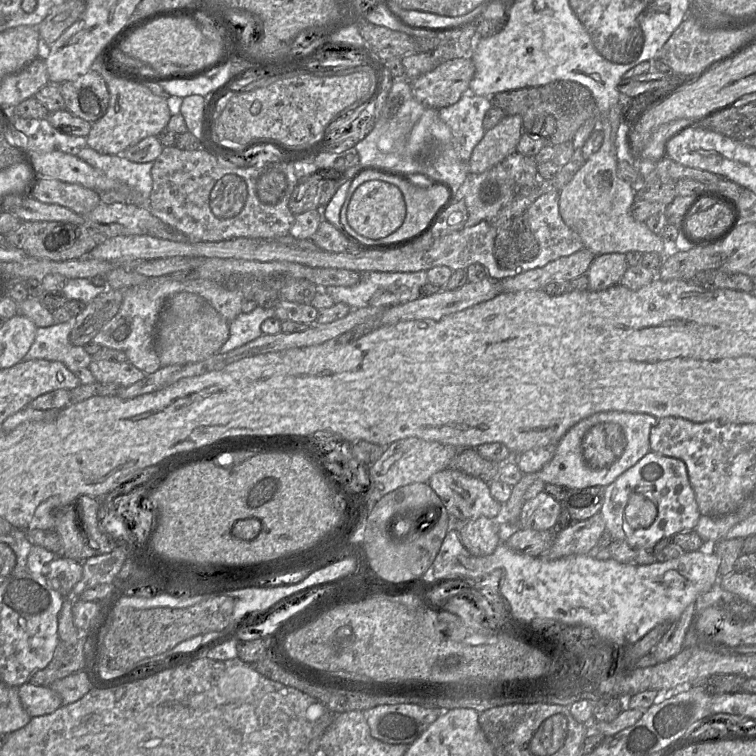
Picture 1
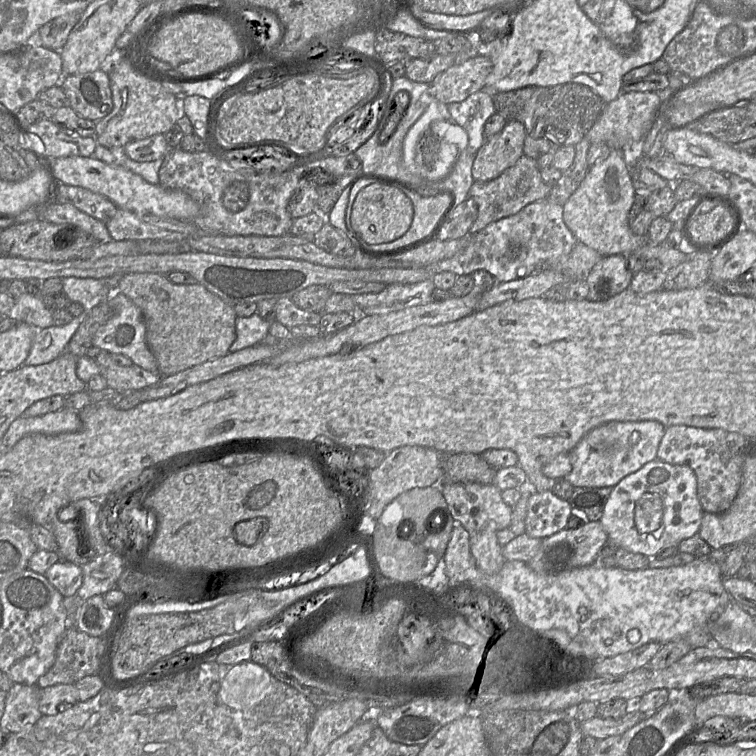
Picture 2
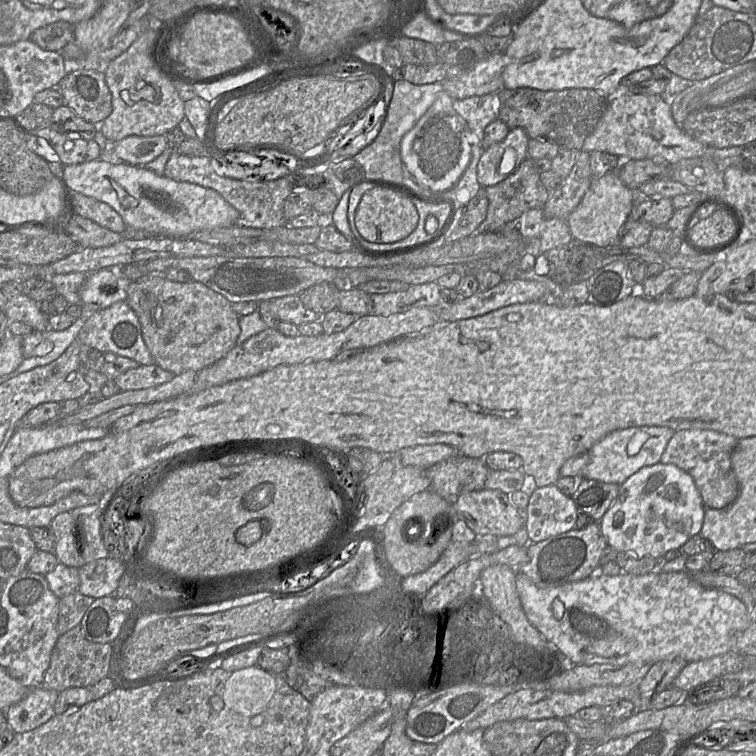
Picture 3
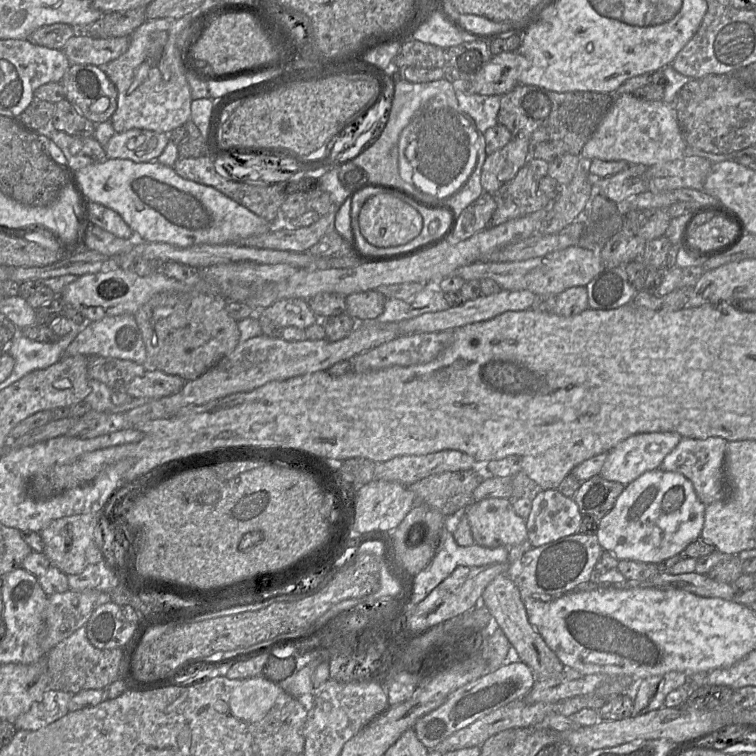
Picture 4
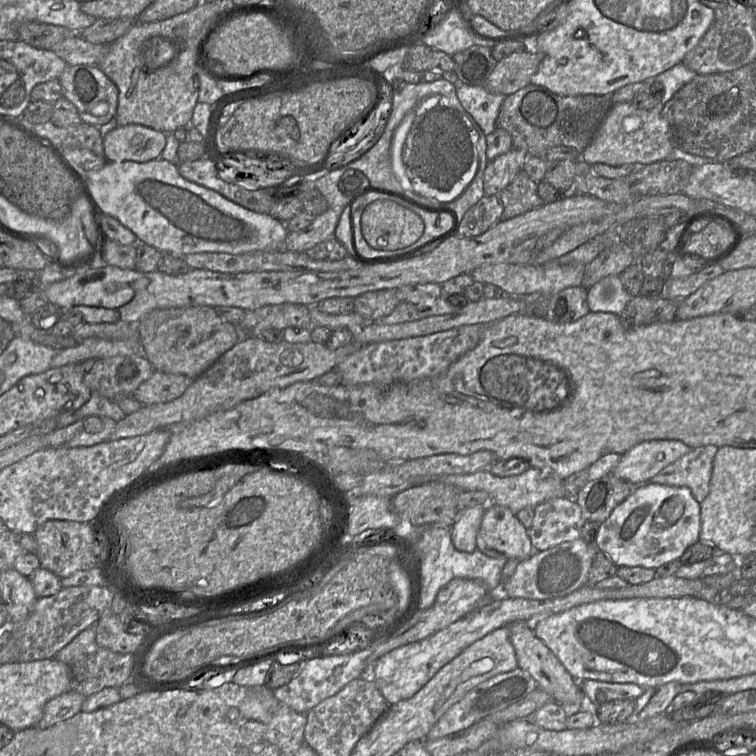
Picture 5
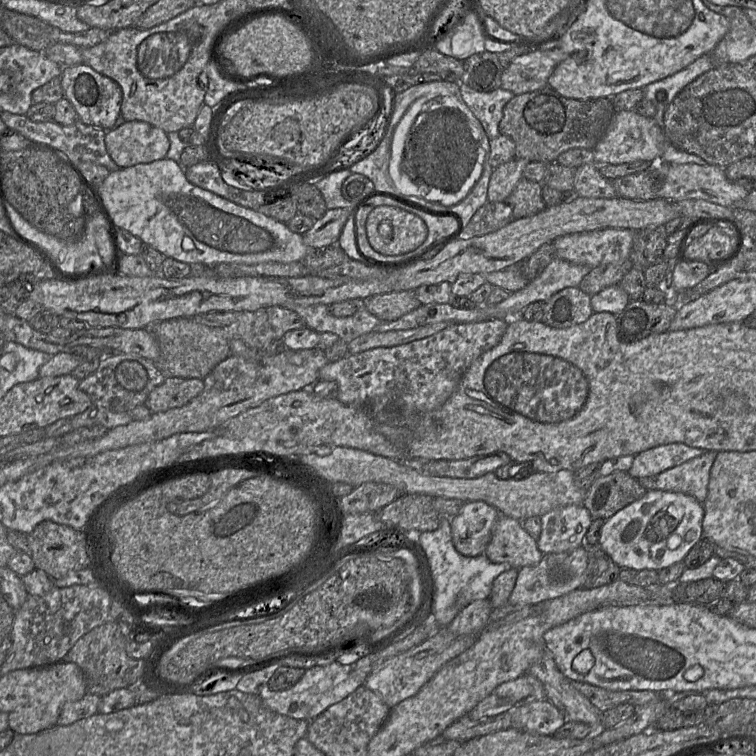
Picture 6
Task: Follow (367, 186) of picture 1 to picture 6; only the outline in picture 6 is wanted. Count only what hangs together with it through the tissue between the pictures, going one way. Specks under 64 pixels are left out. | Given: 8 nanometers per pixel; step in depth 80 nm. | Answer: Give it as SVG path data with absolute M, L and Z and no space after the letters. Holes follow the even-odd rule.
M376 206L366 219L366 235L370 246L385 256L404 255L426 240L425 222L400 207Z

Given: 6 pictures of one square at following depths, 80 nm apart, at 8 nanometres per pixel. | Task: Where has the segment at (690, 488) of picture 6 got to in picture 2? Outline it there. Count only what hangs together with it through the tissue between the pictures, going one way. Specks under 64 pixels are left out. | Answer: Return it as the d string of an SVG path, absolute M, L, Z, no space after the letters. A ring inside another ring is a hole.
M686 425L666 427L657 458L663 462L689 466L696 475L697 494L704 512L720 514L727 511L737 497L743 474L745 452L751 440L719 428L698 428Z

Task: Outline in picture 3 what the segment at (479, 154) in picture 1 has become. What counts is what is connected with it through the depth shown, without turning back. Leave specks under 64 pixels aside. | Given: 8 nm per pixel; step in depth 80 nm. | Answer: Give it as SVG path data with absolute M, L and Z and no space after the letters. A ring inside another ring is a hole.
M525 129L509 130L506 138L483 150L477 165L477 179L484 187L494 186L516 172L528 158L529 136Z

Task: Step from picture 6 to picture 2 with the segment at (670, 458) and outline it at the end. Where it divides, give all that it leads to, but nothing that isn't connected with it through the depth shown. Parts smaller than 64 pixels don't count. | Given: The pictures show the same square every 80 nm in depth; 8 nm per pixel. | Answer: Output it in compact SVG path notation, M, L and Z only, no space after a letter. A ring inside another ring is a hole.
M654 420L612 421L598 426L586 434L568 453L572 470L565 480L574 487L615 487L627 475L638 471L657 458L657 451L666 427Z

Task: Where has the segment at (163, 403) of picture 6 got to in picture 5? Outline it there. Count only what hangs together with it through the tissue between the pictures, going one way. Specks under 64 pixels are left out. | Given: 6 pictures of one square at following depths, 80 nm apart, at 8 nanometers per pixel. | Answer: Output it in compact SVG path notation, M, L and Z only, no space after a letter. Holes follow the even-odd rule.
M155 370L148 380L140 384L132 396L142 405L170 402L180 397L192 382L193 379L185 375Z

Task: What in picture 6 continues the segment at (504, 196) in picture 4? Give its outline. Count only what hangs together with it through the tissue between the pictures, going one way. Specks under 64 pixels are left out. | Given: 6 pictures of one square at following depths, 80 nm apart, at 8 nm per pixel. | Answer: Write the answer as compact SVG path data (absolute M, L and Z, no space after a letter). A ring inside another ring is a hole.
M524 177L518 182L506 200L512 207L514 219L532 216L546 208L542 198L542 185Z

